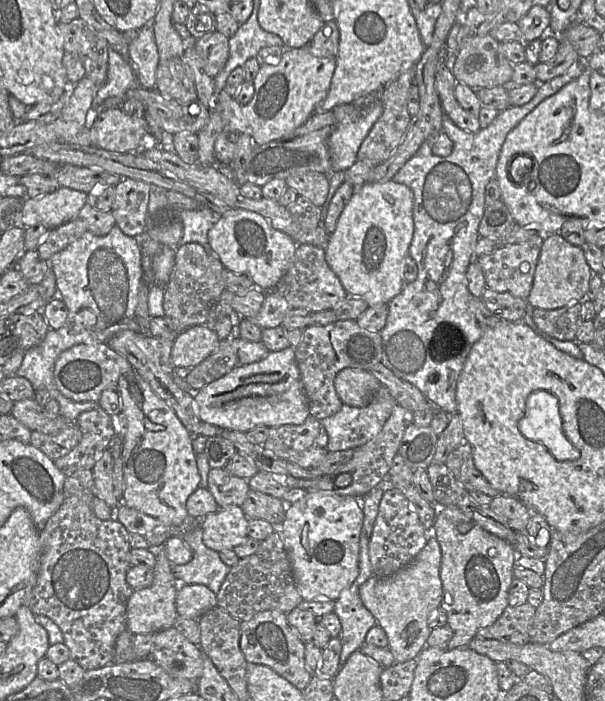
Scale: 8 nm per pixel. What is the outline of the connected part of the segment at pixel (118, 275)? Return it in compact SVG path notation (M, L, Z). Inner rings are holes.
M118 226L105 236L96 236L86 232L69 244L64 250L52 255L50 267L55 274L58 297L65 303L68 316L65 325L57 330L48 329L44 340L25 352L16 376L24 377L37 389L46 389L60 406L60 415L68 422L76 422L77 417L86 410L99 408L98 402L75 402L65 397L56 387L54 365L58 356L69 348L79 344L108 343L122 330L144 331L149 334L148 296L150 286L145 282L145 274L141 266L141 251L137 238L127 236Z

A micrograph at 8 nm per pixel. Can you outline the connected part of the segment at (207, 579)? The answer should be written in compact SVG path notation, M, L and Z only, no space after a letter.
M196 527L182 537L193 552L190 562L183 565L171 563L171 571L179 584L199 584L217 594L230 571L221 561L219 552L203 543L202 528Z

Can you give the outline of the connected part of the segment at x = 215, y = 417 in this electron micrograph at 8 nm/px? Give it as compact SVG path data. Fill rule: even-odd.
M295 347L272 352L261 361L238 365L223 377L193 393L200 420L222 429L246 433L258 426L300 425L309 413L309 403L296 362Z

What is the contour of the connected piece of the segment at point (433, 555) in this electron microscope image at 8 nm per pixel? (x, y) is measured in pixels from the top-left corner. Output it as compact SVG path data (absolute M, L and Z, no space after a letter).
M435 530L427 532L427 543L418 555L405 567L388 577L372 575L359 588L359 595L364 606L376 619L388 638L388 648L395 663L413 660L426 647L431 629L428 626L430 613L440 607L442 599L442 582L440 578L441 548L435 536Z

